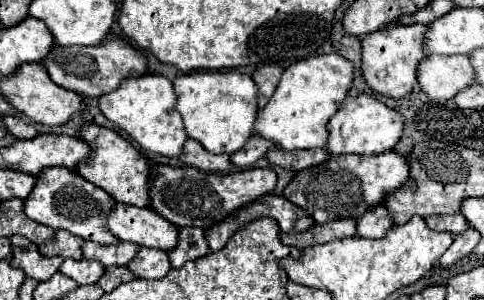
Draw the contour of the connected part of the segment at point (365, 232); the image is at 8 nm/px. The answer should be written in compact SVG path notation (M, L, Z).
M373 206L367 214L357 220L357 234L363 238L383 238L383 234L393 226L389 212L383 206Z

